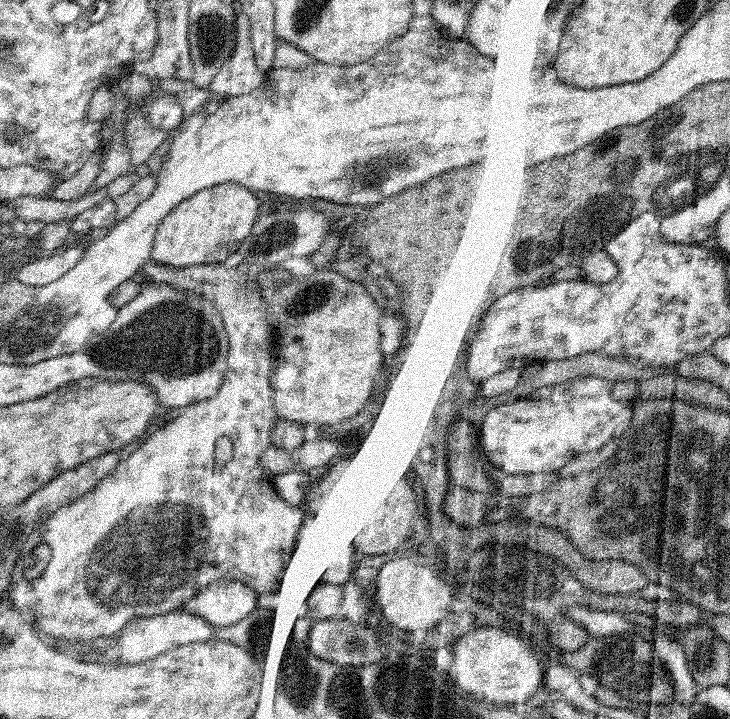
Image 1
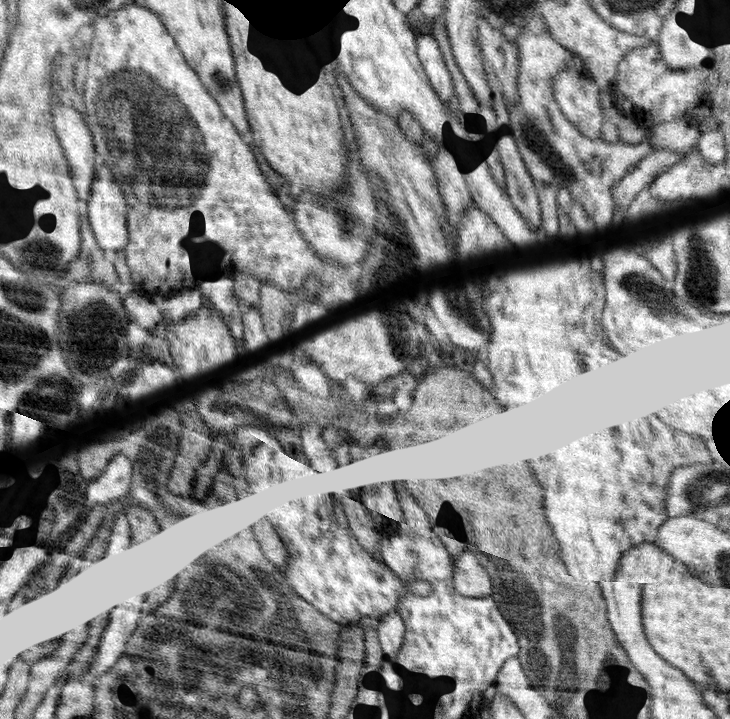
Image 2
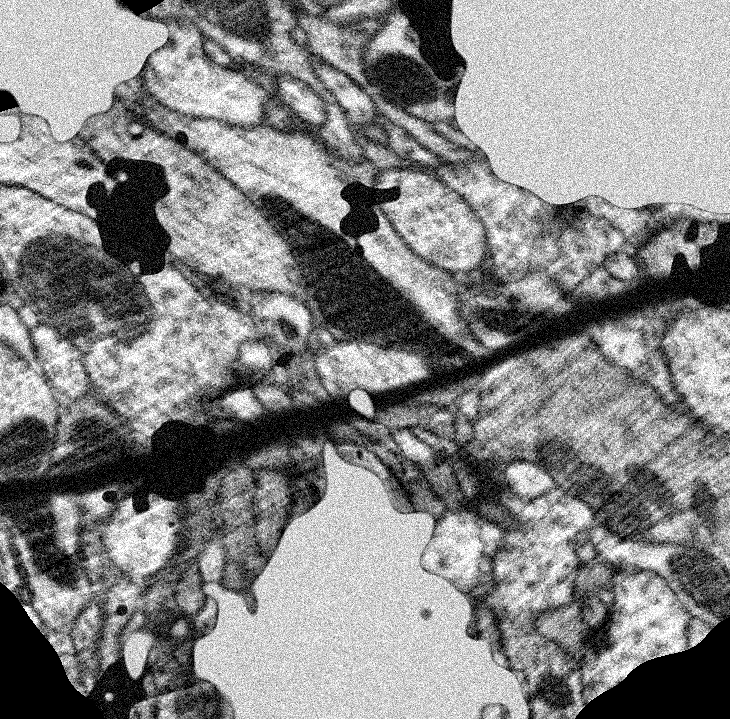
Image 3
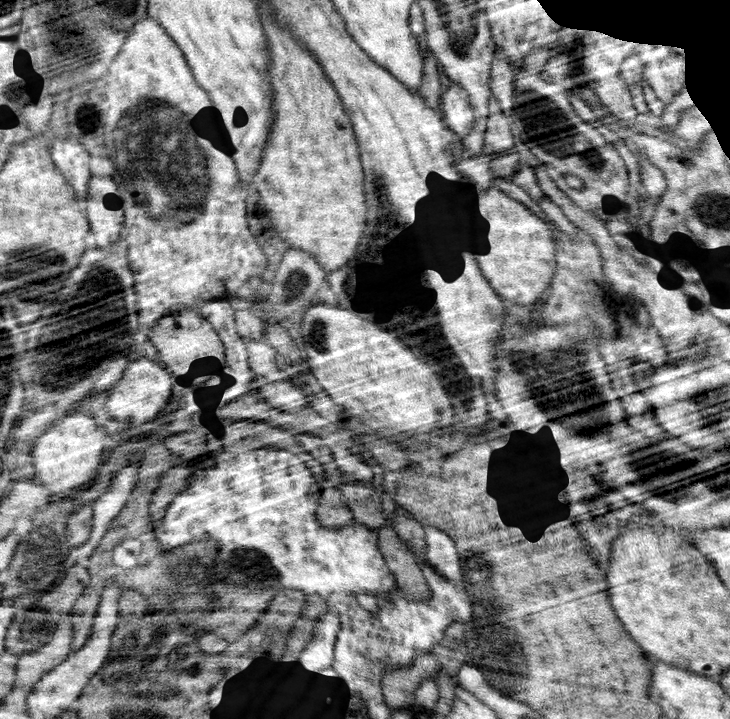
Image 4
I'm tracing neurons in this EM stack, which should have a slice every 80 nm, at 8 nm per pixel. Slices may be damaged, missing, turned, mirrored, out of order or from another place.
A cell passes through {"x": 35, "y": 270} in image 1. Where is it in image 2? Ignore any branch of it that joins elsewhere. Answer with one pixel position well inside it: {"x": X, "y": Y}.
{"x": 429, "y": 53}

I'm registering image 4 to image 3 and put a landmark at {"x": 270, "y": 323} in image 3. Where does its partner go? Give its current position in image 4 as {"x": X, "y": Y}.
{"x": 290, "y": 268}

